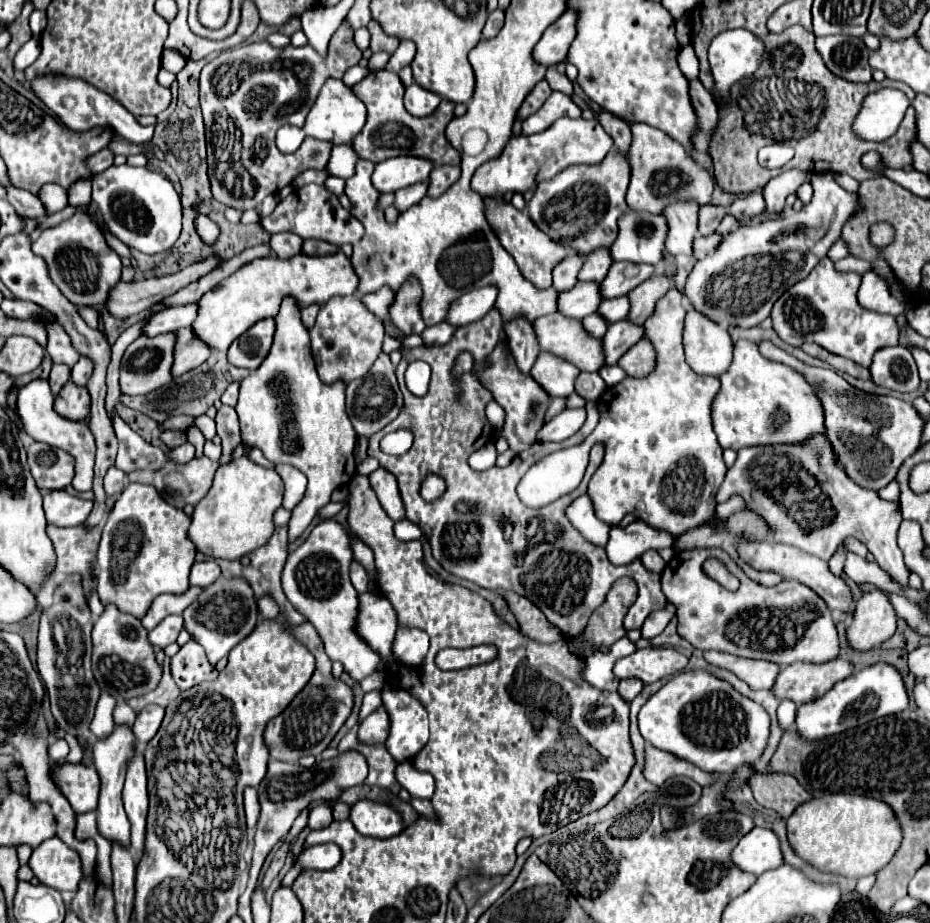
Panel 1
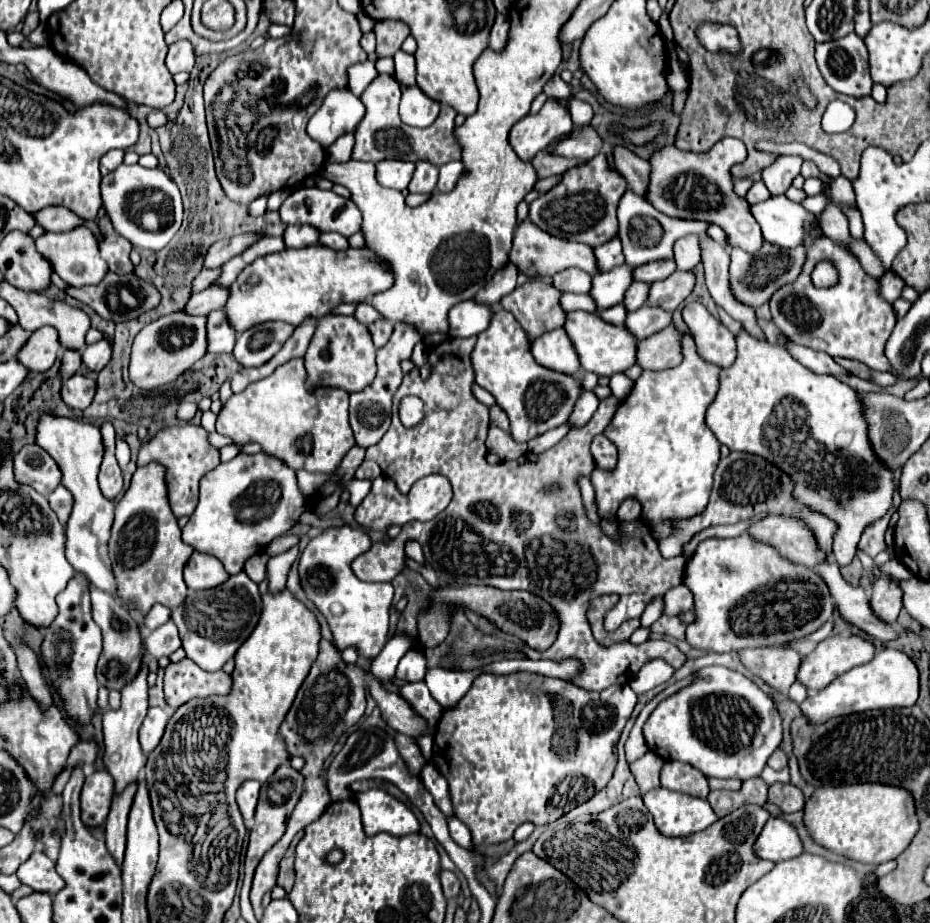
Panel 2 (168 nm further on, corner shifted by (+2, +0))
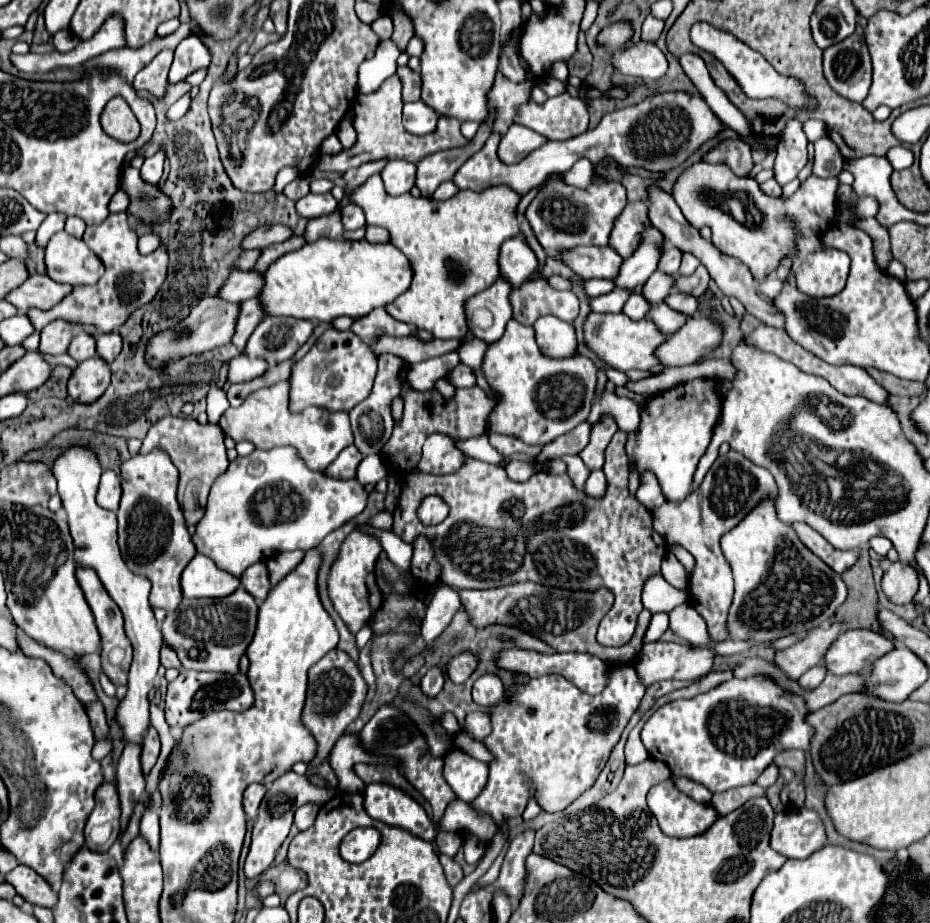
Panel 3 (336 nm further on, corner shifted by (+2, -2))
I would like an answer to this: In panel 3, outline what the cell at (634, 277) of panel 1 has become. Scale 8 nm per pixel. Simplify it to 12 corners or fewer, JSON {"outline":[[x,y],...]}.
{"outline":[[667,246],[659,258],[659,270],[677,276],[681,250]]}

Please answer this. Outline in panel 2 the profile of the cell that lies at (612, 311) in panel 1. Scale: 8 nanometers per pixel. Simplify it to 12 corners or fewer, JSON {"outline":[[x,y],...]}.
{"outline":[[635,282],[623,304],[629,312],[647,302],[651,284]]}

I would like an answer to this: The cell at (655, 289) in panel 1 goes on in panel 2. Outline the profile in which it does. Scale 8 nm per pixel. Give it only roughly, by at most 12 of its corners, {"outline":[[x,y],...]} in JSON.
{"outline":[[675,270],[653,282],[647,304],[675,312],[693,292],[695,274]]}

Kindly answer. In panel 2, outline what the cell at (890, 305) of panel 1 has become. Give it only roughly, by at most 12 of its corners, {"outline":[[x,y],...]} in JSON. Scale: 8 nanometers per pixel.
{"outline":[[895,272],[881,278],[881,294],[895,302],[905,288],[905,280]]}

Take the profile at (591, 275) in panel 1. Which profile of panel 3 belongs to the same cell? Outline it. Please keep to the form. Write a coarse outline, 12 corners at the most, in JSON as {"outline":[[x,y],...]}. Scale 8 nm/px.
{"outline":[[629,202],[615,220],[609,246],[623,258],[649,224],[647,204]]}

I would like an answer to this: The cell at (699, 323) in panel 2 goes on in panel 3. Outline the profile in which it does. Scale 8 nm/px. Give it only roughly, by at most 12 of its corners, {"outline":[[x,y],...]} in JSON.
{"outline":[[671,292],[665,298],[673,310],[689,318],[697,316],[699,304],[693,296]]}

